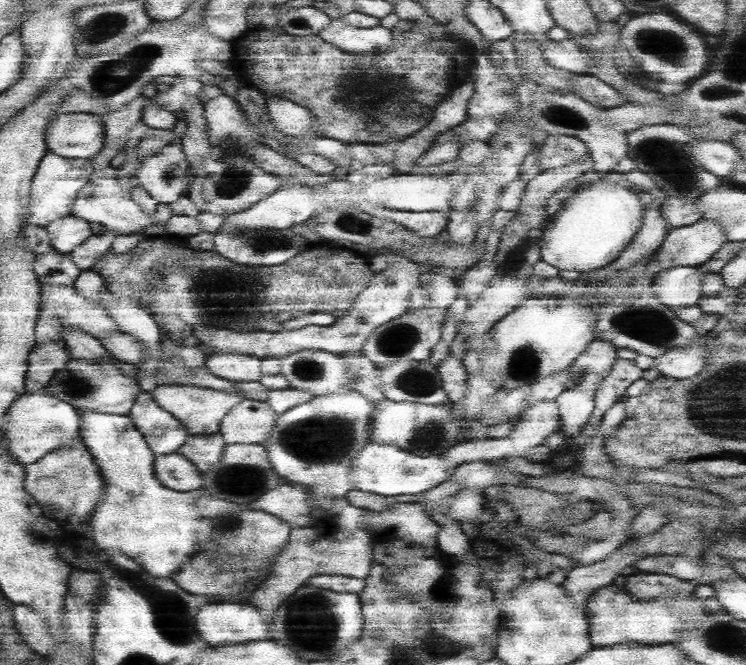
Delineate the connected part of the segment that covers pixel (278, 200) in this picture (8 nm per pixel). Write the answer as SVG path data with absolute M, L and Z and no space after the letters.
M300 188L300 190L278 189L261 201L255 202L248 210L242 210L242 212L223 218L217 233L236 234L244 232L246 228L260 230L260 228L288 228L292 224L296 225L296 222L302 222L302 220L312 216L312 212L314 212L314 208L318 204L314 200L314 196L316 196L316 192L308 190L308 188Z

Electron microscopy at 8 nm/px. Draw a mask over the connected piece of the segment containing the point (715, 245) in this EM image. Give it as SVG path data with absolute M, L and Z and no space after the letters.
M702 218L689 225L672 227L661 245L674 258L666 268L702 264L729 241L724 221L715 218Z

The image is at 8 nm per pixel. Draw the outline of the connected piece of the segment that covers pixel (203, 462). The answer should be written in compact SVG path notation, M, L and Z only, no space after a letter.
M220 434L190 436L190 440L186 440L178 452L202 472L202 470L206 470L206 466L210 466L210 463L218 460L224 445L225 442L222 442Z

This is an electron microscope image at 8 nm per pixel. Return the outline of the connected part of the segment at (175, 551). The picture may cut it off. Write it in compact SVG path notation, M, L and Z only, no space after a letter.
M76 407L76 412L79 416L79 432L82 440L94 454L97 464L102 467L102 475L106 481L110 481L110 494L106 494L106 498L102 498L92 514L90 526L94 528L96 542L100 546L108 546L114 550L120 548L121 552L126 552L132 558L136 558L138 562L142 562L146 566L146 570L152 574L170 576L184 562L184 556L188 558L188 554L196 552L196 548L198 548L198 542L192 540L192 536L190 536L190 524L194 520L200 520L200 518L194 518L194 514L200 514L200 508L196 504L210 506L208 518L218 520L218 500L210 498L202 490L176 492L176 490L168 490L162 484L158 484L154 478L155 474L152 472L156 454L149 449L144 435L137 431L129 414L115 415L111 412L82 407Z

